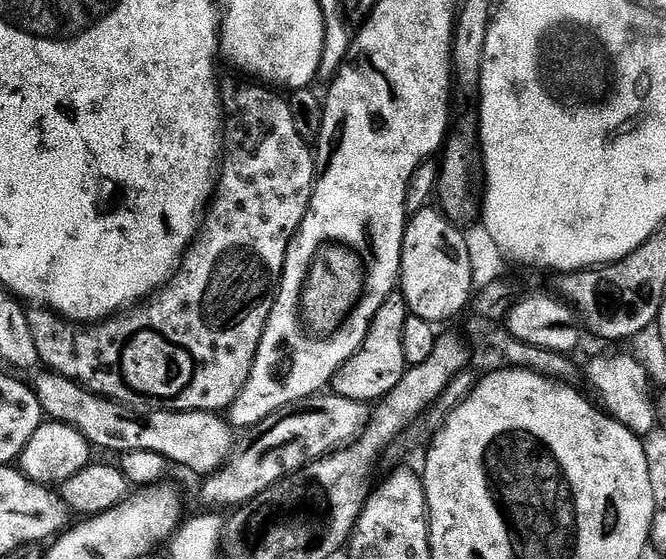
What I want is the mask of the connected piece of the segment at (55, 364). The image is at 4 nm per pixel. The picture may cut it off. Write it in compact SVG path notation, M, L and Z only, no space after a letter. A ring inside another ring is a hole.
M48 310L33 311L28 321L36 339L40 363L45 369L55 372L58 376L65 376L76 381L89 392L106 396L117 402L121 400L122 390L118 386L120 380L116 380L118 374L104 376L104 372L100 372L100 376L96 376L96 368L108 368L108 372L114 372L116 360L108 360L108 356L100 356L100 364L96 364L96 352L92 352L92 330L81 330L79 327L69 326L66 320Z

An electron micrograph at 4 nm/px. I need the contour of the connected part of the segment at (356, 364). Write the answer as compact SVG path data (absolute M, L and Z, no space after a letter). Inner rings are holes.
M393 294L386 298L382 310L374 314L374 322L362 346L334 374L330 388L335 395L372 404L383 400L394 386L398 386L398 382L402 382L402 374L409 367L406 353L402 351L402 330L406 330L409 315L403 295Z

